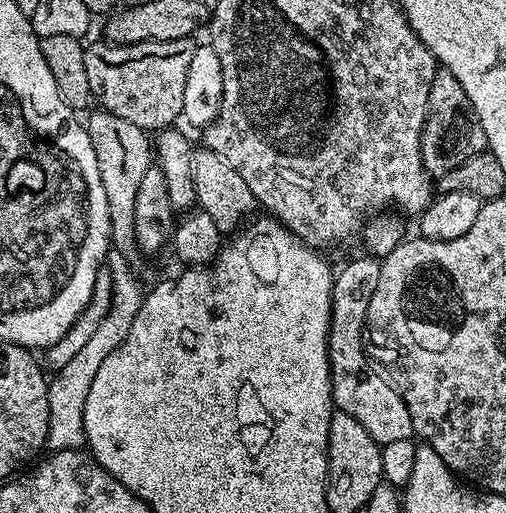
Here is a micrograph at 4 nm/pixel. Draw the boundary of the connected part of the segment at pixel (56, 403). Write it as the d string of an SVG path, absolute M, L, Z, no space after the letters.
M109 250L106 267L112 272L112 303L109 311L102 317L98 329L92 334L90 341L66 365L51 376L48 385L48 441L49 452L75 451L85 446L84 442L84 410L86 397L90 397L90 385L98 374L98 368L122 341L126 341L126 333L130 333L130 325L134 325L134 317L138 317L138 309L142 305L146 291L140 288L140 279L128 268L129 256L123 251Z

